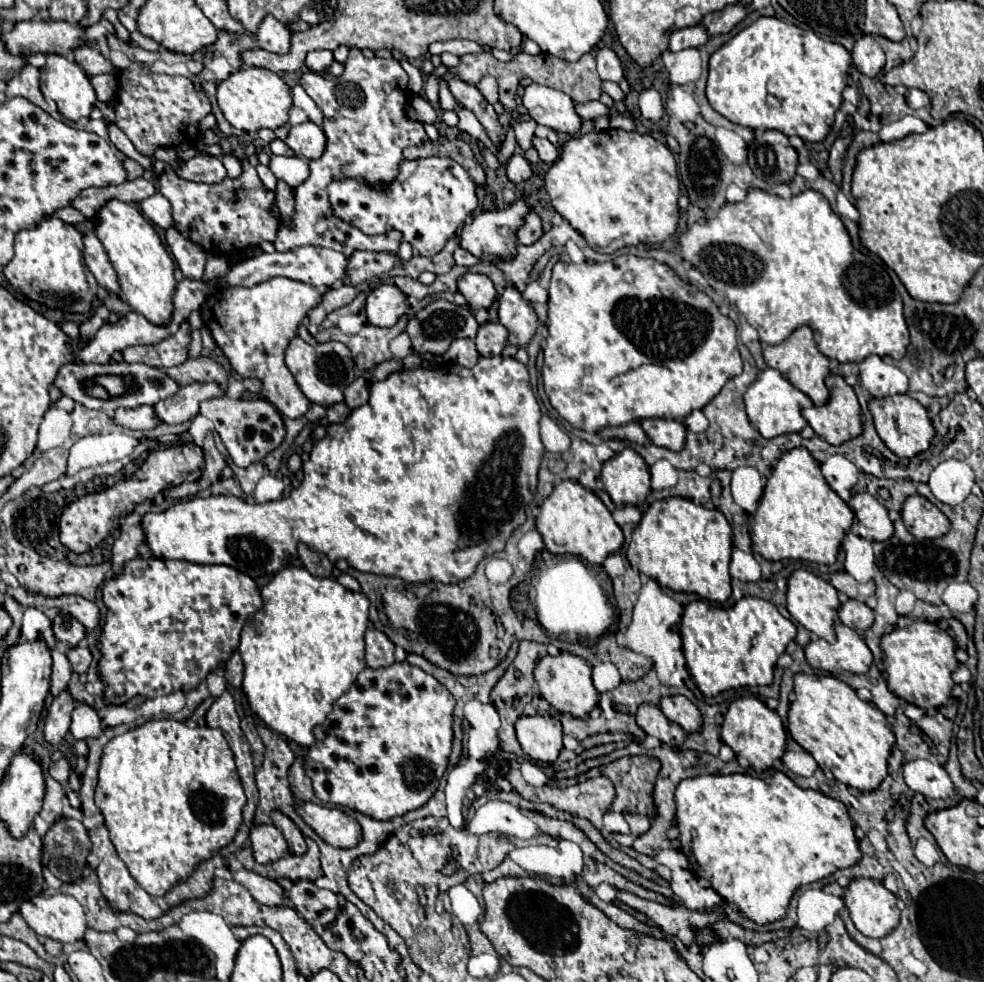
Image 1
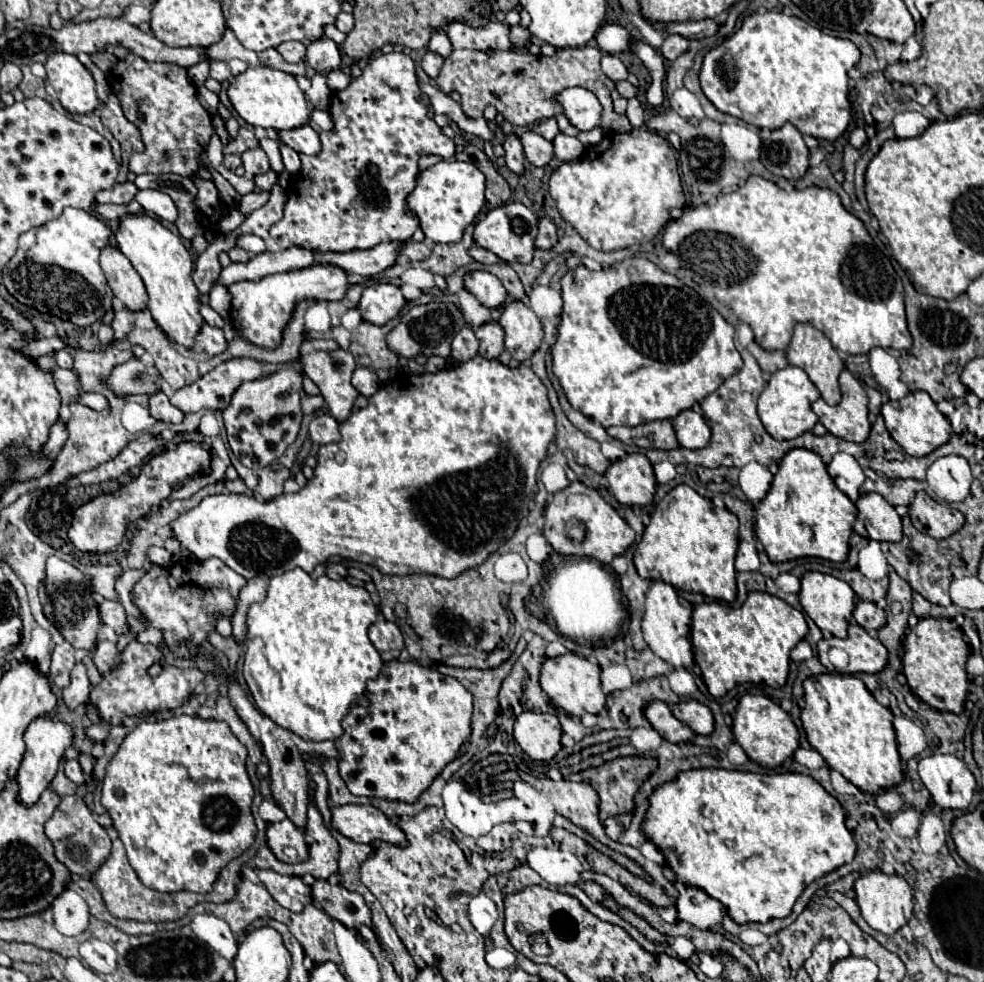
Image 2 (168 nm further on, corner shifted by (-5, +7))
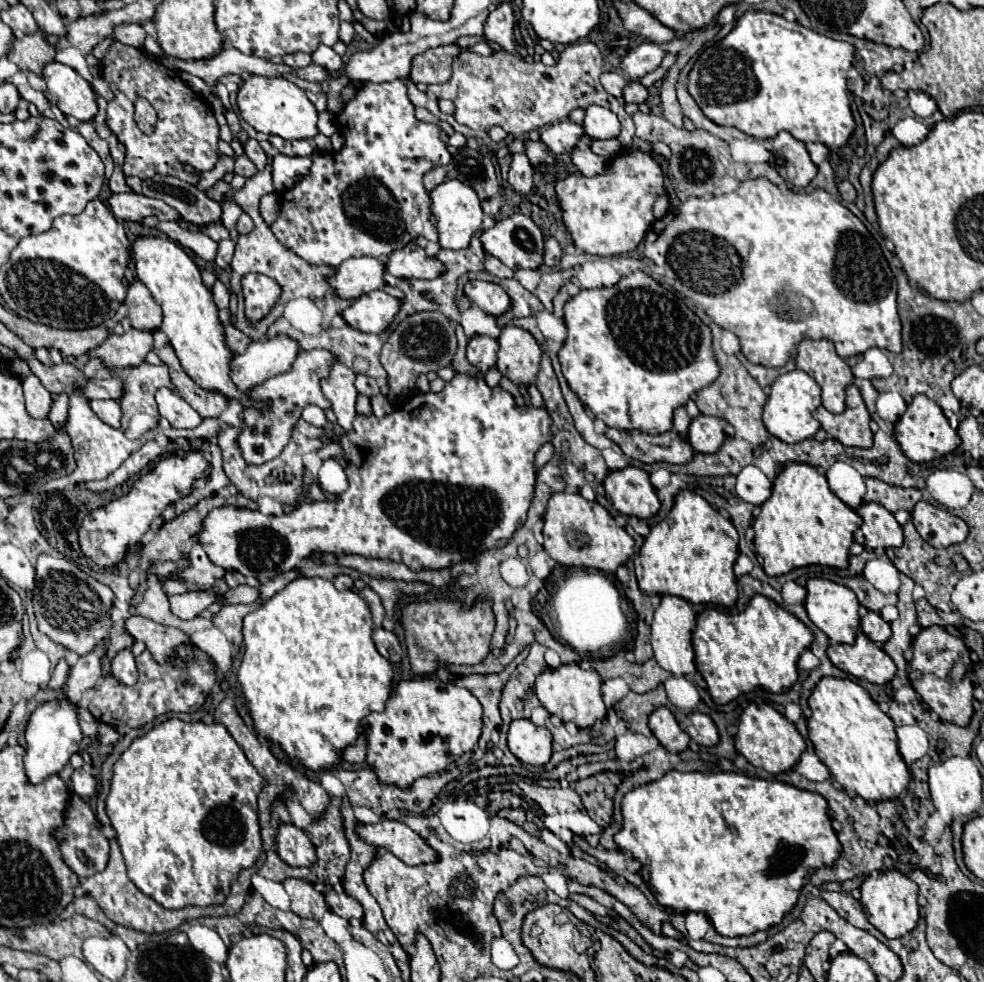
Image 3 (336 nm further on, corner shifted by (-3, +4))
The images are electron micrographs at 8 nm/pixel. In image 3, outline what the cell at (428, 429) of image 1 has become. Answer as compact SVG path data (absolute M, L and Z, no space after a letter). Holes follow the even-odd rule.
M455 374L453 380L445 382L445 388L441 392L415 392L409 400L401 402L395 406L395 410L383 418L375 418L375 414L363 416L357 414L353 422L353 430L345 432L339 438L339 446L343 448L343 458L347 462L345 474L349 480L349 488L341 494L337 494L333 500L317 500L317 502L299 502L293 506L291 512L285 512L281 516L265 516L259 510L249 510L249 508L239 508L239 506L219 506L211 510L205 520L201 530L195 534L195 540L203 546L207 552L209 560L225 570L235 570L241 572L245 578L253 576L261 584L279 576L281 572L289 572L295 566L299 566L303 560L315 556L315 552L323 554L333 554L333 556L343 556L343 554L357 554L363 558L379 558L379 560L391 560L397 564L405 564L407 568L421 572L421 570L443 570L455 562L465 562L481 556L485 550L491 548L503 548L507 542L511 542L513 534L523 526L525 514L529 510L529 504L535 496L535 452L539 450L541 444L551 442L551 414L547 412L545 406L535 408L535 406L521 406L517 404L515 396L505 392L501 386L487 386L485 378L477 378L471 374Z

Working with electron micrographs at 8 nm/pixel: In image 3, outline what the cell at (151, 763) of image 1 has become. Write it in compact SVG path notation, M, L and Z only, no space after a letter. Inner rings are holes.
M169 718L157 726L153 726L147 734L137 736L131 746L121 754L121 758L113 766L113 778L111 778L111 790L105 800L105 810L111 820L111 826L117 832L117 842L121 846L127 874L131 882L147 896L151 896L155 902L159 902L165 908L185 908L185 906L211 906L221 904L229 896L229 886L235 876L253 866L261 854L261 834L259 834L259 822L257 822L257 794L263 786L263 778L255 770L255 766L247 760L245 752L237 746L237 742L231 738L227 728L223 724L205 724L205 722L183 722L179 718Z

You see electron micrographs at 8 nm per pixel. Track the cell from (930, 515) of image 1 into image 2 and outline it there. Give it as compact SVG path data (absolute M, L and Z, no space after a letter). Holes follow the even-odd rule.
M925 491L917 493L915 501L909 505L909 517L915 529L933 539L945 539L957 533L965 523L965 517L955 507L937 503Z

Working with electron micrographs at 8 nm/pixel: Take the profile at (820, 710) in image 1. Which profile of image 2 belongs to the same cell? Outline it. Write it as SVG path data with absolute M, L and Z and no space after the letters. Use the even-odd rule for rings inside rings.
M839 673L813 675L803 683L803 689L803 729L811 747L821 753L831 769L839 771L855 787L869 793L891 789L905 779L901 757L897 753L893 713L875 701L859 677Z

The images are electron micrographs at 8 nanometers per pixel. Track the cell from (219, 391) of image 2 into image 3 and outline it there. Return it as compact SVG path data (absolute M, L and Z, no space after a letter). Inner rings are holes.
M287 336L251 342L243 354L233 356L229 376L241 392L247 392L255 384L291 370L297 352L297 342Z

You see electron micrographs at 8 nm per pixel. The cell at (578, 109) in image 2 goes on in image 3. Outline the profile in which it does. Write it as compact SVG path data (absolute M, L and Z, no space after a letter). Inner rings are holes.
M587 106L585 108L585 118L583 118L583 130L589 138L593 140L609 140L619 134L619 120L617 116L601 106Z

